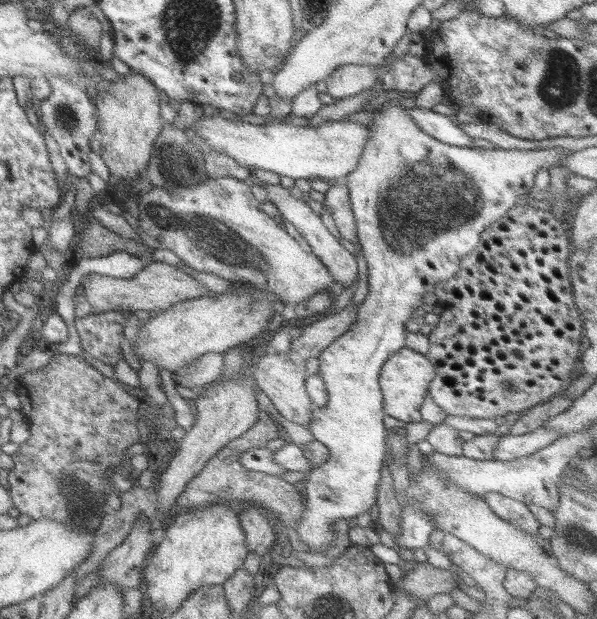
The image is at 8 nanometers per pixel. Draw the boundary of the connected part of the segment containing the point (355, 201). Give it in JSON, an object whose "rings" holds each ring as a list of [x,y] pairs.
{"rings":[[[393,102],[393,105],[383,104],[382,106],[383,107],[381,107],[377,113],[373,113],[371,123],[367,125],[367,128],[369,128],[369,135],[365,141],[365,149],[363,149],[361,155],[359,155],[357,167],[343,179],[348,189],[350,208],[354,217],[356,243],[359,244],[360,252],[367,266],[367,294],[361,303],[357,305],[358,308],[354,316],[354,322],[347,328],[347,331],[337,336],[327,347],[325,347],[325,349],[319,352],[317,357],[319,367],[317,375],[319,375],[319,379],[323,382],[322,384],[324,385],[327,399],[325,405],[321,409],[311,410],[308,430],[313,440],[318,441],[322,446],[326,447],[328,456],[324,462],[321,462],[317,467],[314,467],[306,473],[304,479],[304,510],[302,511],[301,519],[298,520],[298,525],[296,525],[296,534],[300,542],[305,544],[308,547],[307,552],[311,553],[319,552],[323,546],[328,544],[330,535],[332,534],[332,525],[337,520],[348,521],[351,517],[356,517],[356,515],[367,511],[367,509],[373,510],[374,501],[376,500],[377,483],[379,483],[381,477],[380,469],[382,466],[382,459],[386,453],[385,445],[387,434],[387,430],[383,426],[383,422],[381,422],[384,411],[382,410],[382,395],[378,384],[378,376],[385,359],[404,346],[404,337],[406,334],[404,323],[411,318],[411,311],[413,311],[415,307],[422,305],[421,298],[424,293],[432,293],[432,289],[437,282],[449,279],[455,271],[457,271],[459,260],[477,246],[479,235],[481,235],[481,231],[483,231],[485,227],[489,227],[489,225],[497,221],[496,219],[499,219],[505,211],[513,207],[518,202],[521,195],[532,191],[532,181],[539,169],[557,167],[559,163],[565,159],[565,155],[571,153],[561,150],[561,147],[553,147],[553,149],[538,148],[533,151],[452,147],[451,145],[439,143],[439,141],[431,139],[429,135],[421,133],[421,131],[413,125],[413,121],[407,117],[407,108],[397,105],[395,102]]]}

